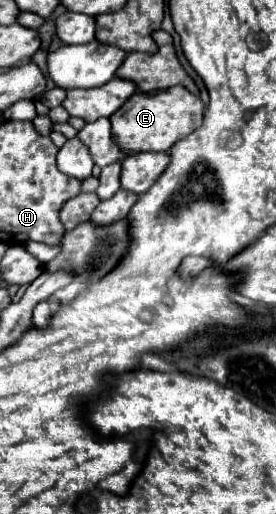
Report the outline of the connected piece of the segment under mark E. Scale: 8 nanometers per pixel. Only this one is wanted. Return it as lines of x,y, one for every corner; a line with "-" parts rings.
170,87
156,93
134,93
126,105
110,117
112,139
130,153
140,151
168,151
180,137
186,137
202,125
204,103
184,87

